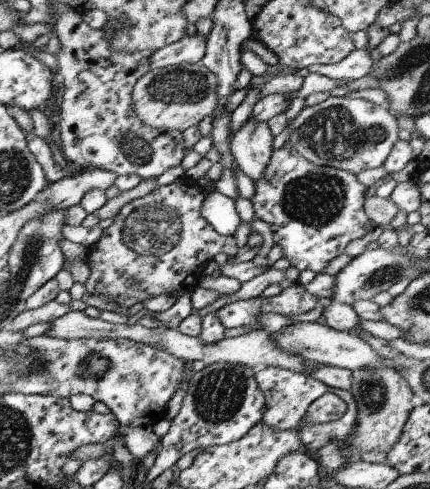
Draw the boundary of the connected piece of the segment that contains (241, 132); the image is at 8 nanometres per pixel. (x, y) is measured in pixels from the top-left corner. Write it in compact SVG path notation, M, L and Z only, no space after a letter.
M249 117L245 122L231 135L229 141L230 153L235 164L246 174L253 182L261 178L265 165L271 156L271 140L269 128L265 121L256 121Z

